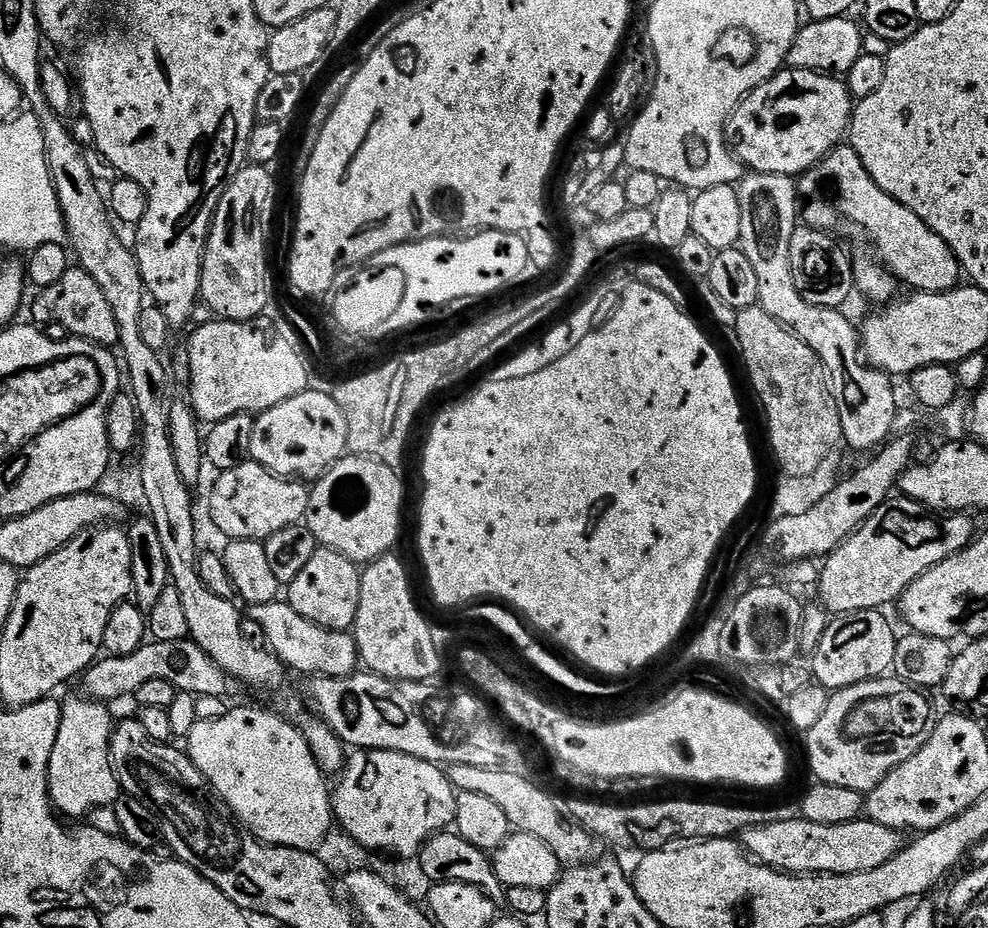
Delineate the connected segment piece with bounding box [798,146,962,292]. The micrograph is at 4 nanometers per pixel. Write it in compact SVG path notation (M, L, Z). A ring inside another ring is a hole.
M851 146L835 148L810 170L802 173L798 180L798 196L803 203L804 200L808 203L805 208L804 205L802 208L802 220L807 227L832 234L837 231L835 228L843 220L853 224L858 231L868 235L869 242L876 247L875 255L880 263L896 277L901 285L909 284L909 289L917 292L948 292L961 283L962 269L954 250L950 250L950 246L946 246L946 242L942 242L942 238L938 238L938 234L934 234L934 230L930 230L930 226L926 226L926 222L922 222L922 218L914 214L914 210L906 210L902 202L890 198L886 190L876 185L874 178L866 174L866 166L862 166L862 158L854 154Z

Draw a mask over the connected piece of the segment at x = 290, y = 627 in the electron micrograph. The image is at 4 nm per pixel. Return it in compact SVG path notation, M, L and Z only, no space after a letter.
M287 602L274 604L257 604L251 609L252 620L260 627L260 632L265 636L267 647L273 656L278 657L281 663L296 672L309 672L309 677L321 676L351 676L357 671L358 657L356 654L356 637L348 632L331 632L298 614Z

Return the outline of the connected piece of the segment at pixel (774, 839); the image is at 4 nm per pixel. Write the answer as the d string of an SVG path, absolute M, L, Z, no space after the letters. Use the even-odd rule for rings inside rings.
M793 818L786 822L748 828L742 833L742 844L751 859L765 864L767 868L793 874L829 876L874 870L897 856L905 847L906 840L901 833L867 818L838 826L826 826L803 818Z

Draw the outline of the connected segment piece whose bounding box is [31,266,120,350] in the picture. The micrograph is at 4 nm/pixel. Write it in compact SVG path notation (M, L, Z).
M69 266L66 274L54 282L54 286L39 289L35 293L36 301L32 304L31 319L37 325L57 324L65 328L69 337L78 340L89 340L92 344L99 344L101 348L115 349L120 342L118 322L114 322L114 310L110 310L110 302L106 302L106 294L102 294L102 286L94 282L90 274L79 266Z

